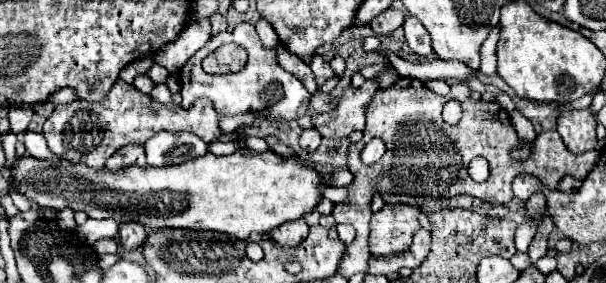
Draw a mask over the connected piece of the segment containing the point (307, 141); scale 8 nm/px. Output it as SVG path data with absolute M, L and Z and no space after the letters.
M306 128L300 136L300 146L304 150L316 150L320 146L320 140L322 140L322 136L316 128Z

